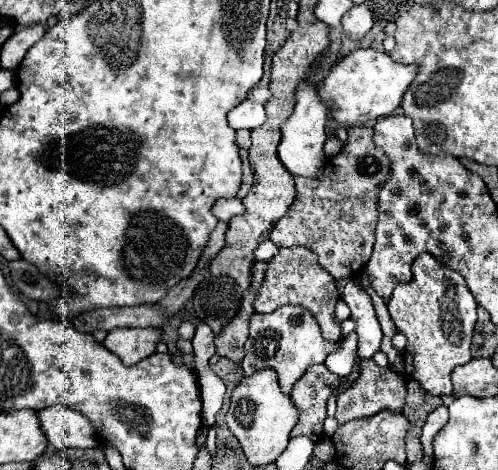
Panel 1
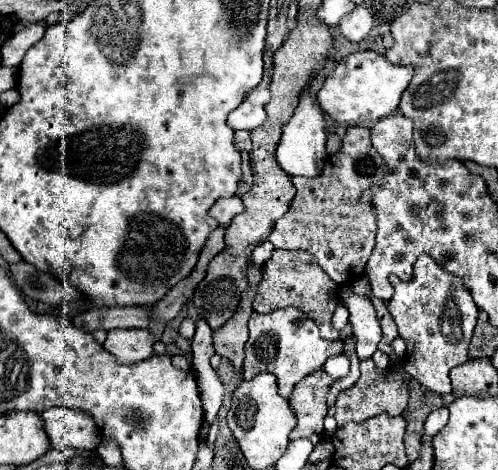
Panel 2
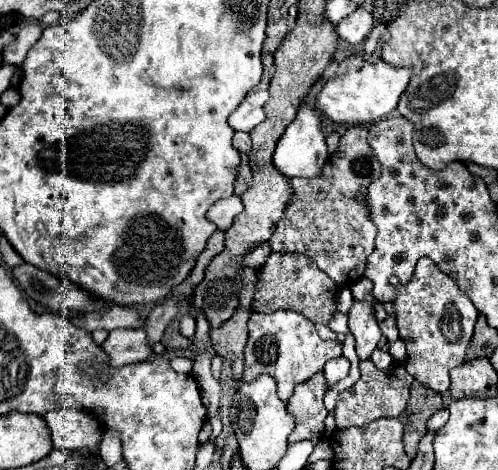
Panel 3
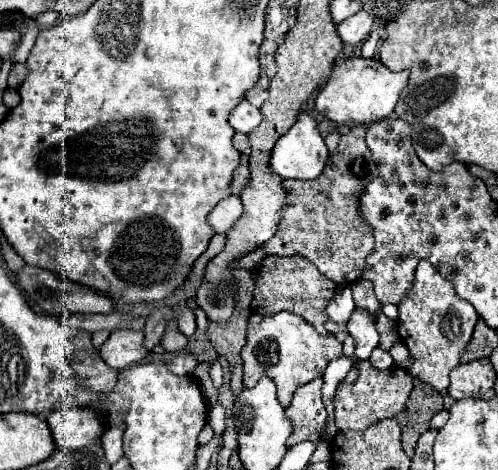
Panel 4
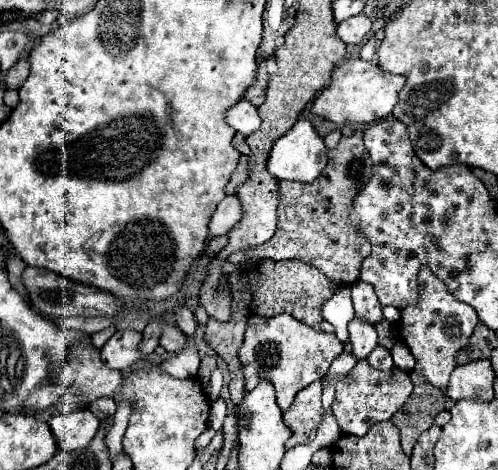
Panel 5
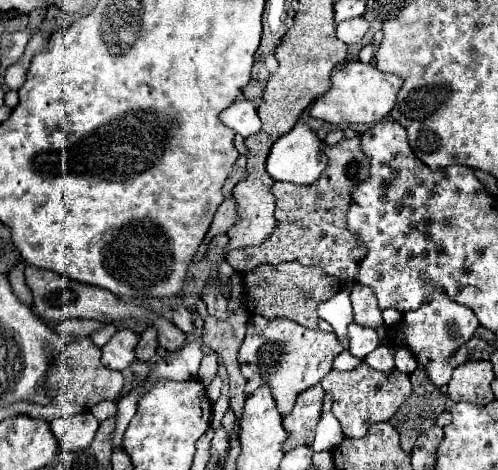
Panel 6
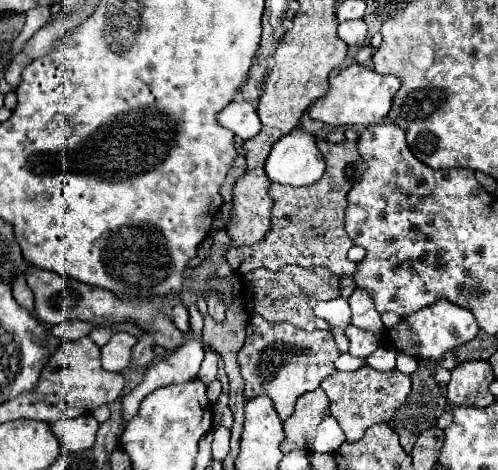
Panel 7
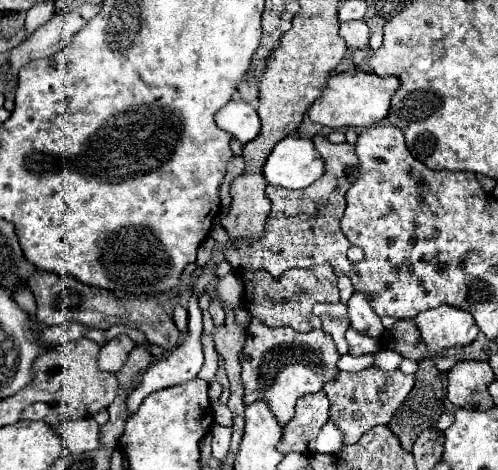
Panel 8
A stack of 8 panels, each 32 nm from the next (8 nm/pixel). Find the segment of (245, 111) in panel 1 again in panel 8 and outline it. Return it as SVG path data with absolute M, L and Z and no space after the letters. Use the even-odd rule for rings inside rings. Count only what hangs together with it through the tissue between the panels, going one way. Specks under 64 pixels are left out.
M230 100L216 114L216 124L220 128L228 130L242 144L254 140L254 136L260 132L260 118L258 118L254 106L242 102L242 100Z

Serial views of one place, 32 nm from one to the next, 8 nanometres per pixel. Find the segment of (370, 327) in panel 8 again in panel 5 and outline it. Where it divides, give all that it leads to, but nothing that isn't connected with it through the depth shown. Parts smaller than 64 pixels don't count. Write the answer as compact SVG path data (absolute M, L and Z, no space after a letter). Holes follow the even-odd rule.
M356 282L352 284L352 302L358 316L364 316L364 320L372 320L372 324L378 324L382 320L382 306L376 300L372 284Z

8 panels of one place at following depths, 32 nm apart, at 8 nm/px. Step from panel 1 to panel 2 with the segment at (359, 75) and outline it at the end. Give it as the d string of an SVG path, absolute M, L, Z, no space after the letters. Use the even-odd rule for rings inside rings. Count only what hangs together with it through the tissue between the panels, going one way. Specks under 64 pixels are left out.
M360 50L348 54L324 80L324 86L318 92L318 102L324 112L342 126L370 126L376 120L390 116L398 104L402 92L408 88L414 76L412 66L392 64L384 54L374 50Z

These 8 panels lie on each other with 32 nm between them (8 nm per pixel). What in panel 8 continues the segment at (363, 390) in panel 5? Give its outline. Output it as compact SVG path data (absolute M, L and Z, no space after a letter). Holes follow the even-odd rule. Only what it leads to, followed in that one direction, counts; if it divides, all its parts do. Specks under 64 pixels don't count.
M366 368L360 372L338 372L334 380L326 382L324 392L330 400L330 420L334 420L342 430L344 444L354 444L370 428L378 424L388 424L398 406L406 400L412 384L412 374L402 374L400 370L384 372L378 368Z

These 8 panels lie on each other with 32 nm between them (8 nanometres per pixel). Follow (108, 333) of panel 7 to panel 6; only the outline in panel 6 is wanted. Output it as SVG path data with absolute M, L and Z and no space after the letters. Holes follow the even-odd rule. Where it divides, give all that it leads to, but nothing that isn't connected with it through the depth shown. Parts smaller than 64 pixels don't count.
M108 324L106 328L94 332L90 338L92 338L92 342L94 342L98 348L102 348L102 346L104 346L112 336L114 336L114 332L116 332L116 326L114 326L114 324Z

